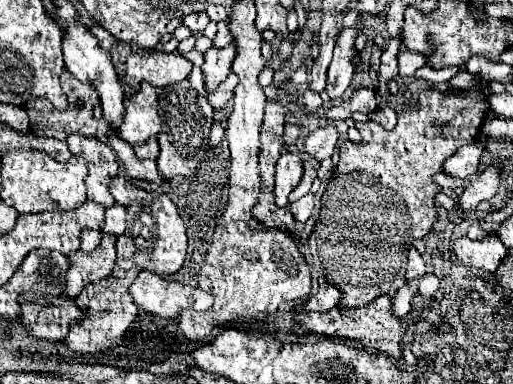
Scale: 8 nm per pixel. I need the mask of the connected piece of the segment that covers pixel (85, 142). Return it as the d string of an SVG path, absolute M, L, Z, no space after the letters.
M82 134L68 136L66 144L72 154L84 154L86 158L88 200L94 200L96 204L102 204L102 206L112 206L114 198L110 196L110 190L108 190L108 178L120 172L120 164L116 160L114 150L102 140L94 136L82 136Z

